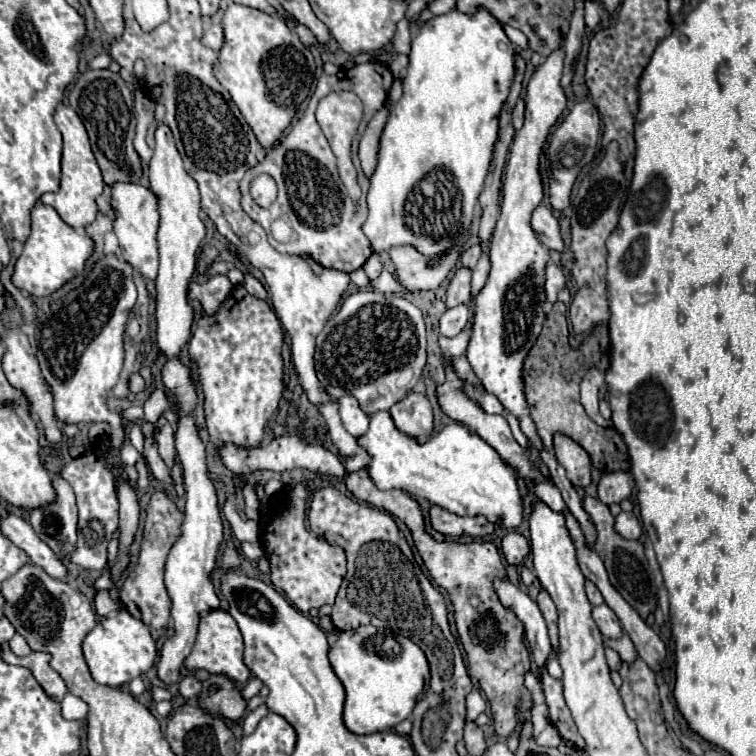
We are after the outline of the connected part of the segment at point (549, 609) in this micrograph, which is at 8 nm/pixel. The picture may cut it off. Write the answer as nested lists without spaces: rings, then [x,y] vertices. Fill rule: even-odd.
[[[545,590],[539,592],[539,596],[537,596],[537,606],[539,606],[539,610],[541,610],[541,614],[543,614],[545,622],[547,622],[553,650],[555,650],[555,654],[559,654],[561,650],[559,650],[559,636],[557,636],[557,608],[555,608],[553,600],[549,598],[549,594],[547,594]]]

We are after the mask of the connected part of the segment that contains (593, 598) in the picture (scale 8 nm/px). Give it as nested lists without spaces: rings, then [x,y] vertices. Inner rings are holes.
[[[585,582],[585,590],[587,590],[587,598],[589,598],[589,602],[593,604],[593,606],[601,606],[605,600],[603,600],[603,596],[601,596],[601,592],[597,590],[597,586],[593,584],[593,582]]]

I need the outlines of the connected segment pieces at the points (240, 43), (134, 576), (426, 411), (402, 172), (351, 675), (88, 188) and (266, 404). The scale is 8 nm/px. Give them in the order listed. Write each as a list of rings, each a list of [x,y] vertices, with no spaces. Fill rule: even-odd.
[[[241,4],[227,6],[223,14],[223,32],[225,42],[213,66],[215,76],[231,94],[259,144],[271,150],[309,94],[315,76],[313,54],[279,16]]]
[[[155,492],[149,500],[149,506],[147,506],[145,532],[143,532],[143,542],[141,542],[137,566],[131,570],[129,578],[123,582],[121,592],[119,592],[119,598],[125,604],[125,608],[129,612],[131,610],[135,612],[135,608],[137,608],[143,622],[151,626],[153,638],[165,636],[167,626],[169,626],[171,602],[169,602],[169,596],[167,596],[167,590],[163,584],[163,572],[165,572],[165,560],[169,556],[169,550],[173,548],[173,544],[181,536],[181,522],[183,522],[183,514],[177,510],[175,502],[171,502],[165,492]]]
[[[411,392],[389,410],[397,430],[417,440],[427,442],[433,436],[433,410],[423,394]]]
[[[479,6],[473,14],[465,14],[453,8],[425,22],[413,38],[409,68],[403,78],[403,96],[389,112],[389,120],[383,128],[379,162],[367,194],[369,218],[363,232],[375,252],[413,244],[421,254],[433,256],[467,240],[473,208],[487,176],[499,132],[497,118],[511,92],[515,72],[515,46],[489,10]]]
[[[365,626],[349,632],[341,632],[335,646],[329,650],[329,662],[345,686],[345,726],[355,734],[373,734],[395,728],[399,722],[411,716],[419,694],[431,678],[429,662],[423,650],[413,642],[403,642],[401,652],[395,658],[383,658],[377,652],[369,652],[365,642],[369,632]]]
[[[59,104],[55,110],[55,124],[57,124],[59,132],[63,134],[63,158],[61,158],[63,172],[61,172],[59,190],[55,194],[51,194],[51,206],[57,210],[57,214],[63,218],[63,222],[67,222],[75,230],[83,230],[95,220],[95,216],[99,212],[95,198],[103,192],[105,184],[103,184],[101,170],[99,170],[97,160],[91,150],[87,130],[85,130],[81,118],[77,116],[77,112],[67,104]]]
[[[243,286],[233,288],[233,292],[225,300],[217,316],[203,316],[197,320],[189,342],[189,352],[191,358],[197,362],[197,374],[205,394],[203,404],[205,404],[207,430],[211,438],[235,444],[239,448],[255,448],[261,444],[265,436],[265,426],[273,416],[273,412],[277,410],[285,388],[281,346],[283,346],[283,330],[277,316],[273,314],[273,310],[265,300],[253,298]]]

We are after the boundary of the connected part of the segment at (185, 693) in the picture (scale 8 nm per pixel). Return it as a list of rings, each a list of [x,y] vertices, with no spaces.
[[[187,674],[179,680],[179,692],[183,698],[197,696],[197,690],[201,690],[201,680],[195,674]]]

